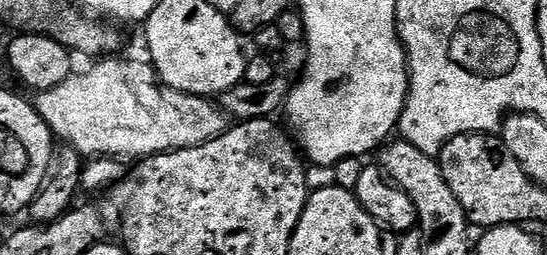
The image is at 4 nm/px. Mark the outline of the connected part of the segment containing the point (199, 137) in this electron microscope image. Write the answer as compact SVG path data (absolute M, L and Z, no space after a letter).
M105 58L94 68L89 68L86 72L81 70L74 71L73 75L68 76L59 86L55 86L46 92L38 92L35 96L35 107L37 113L43 118L43 122L49 124L49 129L53 131L54 137L58 141L64 142L68 147L74 148L82 158L126 158L125 156L137 156L133 158L144 158L146 156L158 156L160 152L174 152L180 148L190 148L199 146L211 138L219 138L227 127L227 117L220 107L212 99L203 96L192 96L186 92L177 92L173 88L167 88L157 79L157 72L153 69L152 63L141 60L113 60L117 58Z

